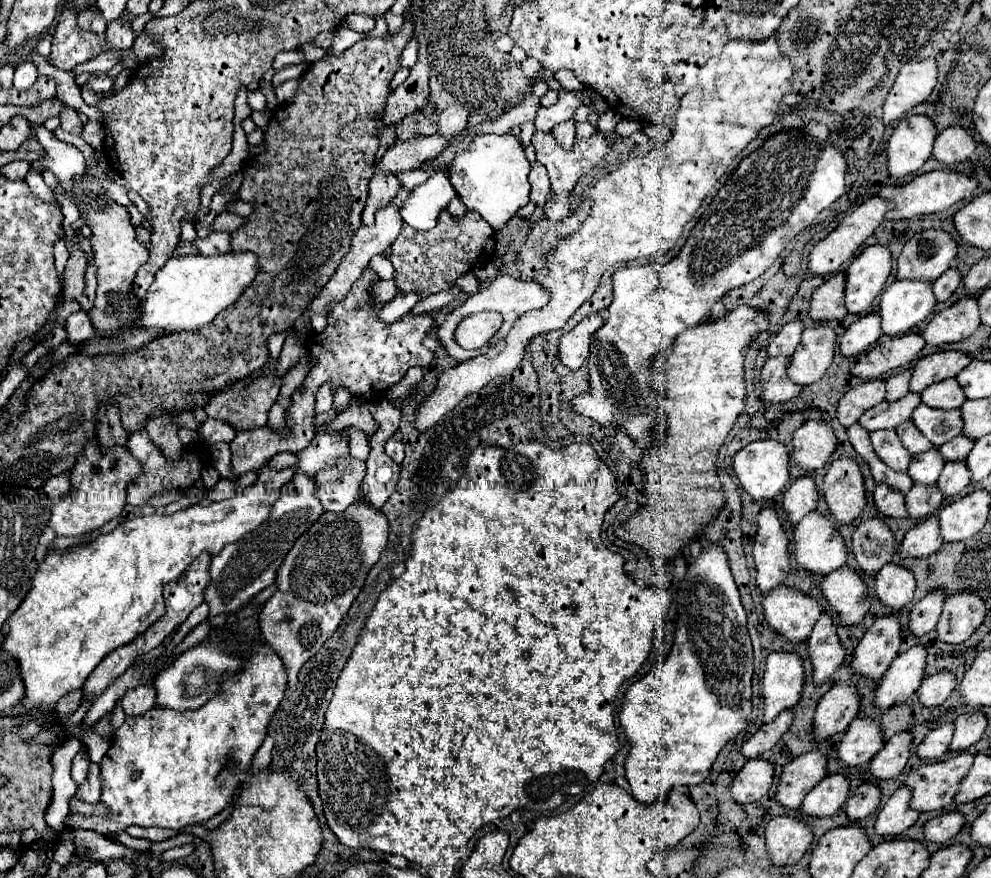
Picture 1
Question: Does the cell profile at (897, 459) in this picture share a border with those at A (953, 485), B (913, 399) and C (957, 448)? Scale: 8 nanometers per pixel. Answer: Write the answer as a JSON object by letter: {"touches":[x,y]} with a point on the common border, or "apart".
{"A":"apart","B":{"touches":[883,428]},"C":"apart"}

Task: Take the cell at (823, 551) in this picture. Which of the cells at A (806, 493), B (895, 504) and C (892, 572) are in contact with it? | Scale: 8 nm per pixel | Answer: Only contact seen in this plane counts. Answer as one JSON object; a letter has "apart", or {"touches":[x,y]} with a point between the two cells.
{"A":{"touches":[804,516]},"B":"apart","C":"apart"}

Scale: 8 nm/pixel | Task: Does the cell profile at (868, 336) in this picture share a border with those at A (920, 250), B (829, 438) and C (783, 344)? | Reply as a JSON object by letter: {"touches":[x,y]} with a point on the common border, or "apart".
{"A":"apart","B":"apart","C":"apart"}

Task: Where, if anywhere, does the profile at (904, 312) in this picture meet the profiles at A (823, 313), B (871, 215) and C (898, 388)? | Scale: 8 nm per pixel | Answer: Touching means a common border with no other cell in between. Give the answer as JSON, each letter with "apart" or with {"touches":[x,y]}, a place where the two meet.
{"A":"apart","B":"apart","C":"apart"}

